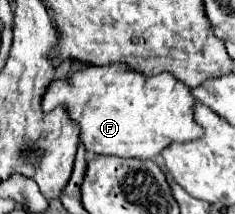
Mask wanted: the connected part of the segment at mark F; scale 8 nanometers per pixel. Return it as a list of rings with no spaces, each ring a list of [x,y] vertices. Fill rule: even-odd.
[[[109,65],[109,67],[87,67],[63,77],[55,77],[43,97],[41,111],[49,113],[57,107],[65,107],[69,119],[73,119],[81,129],[81,143],[89,153],[95,155],[113,155],[113,157],[135,157],[135,159],[157,159],[161,149],[171,143],[185,143],[201,137],[201,127],[193,121],[191,107],[195,105],[195,97],[189,93],[187,85],[181,85],[169,73],[159,73],[153,77],[145,77],[127,69],[125,65]]]

